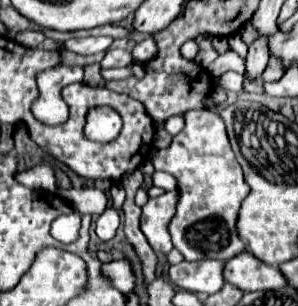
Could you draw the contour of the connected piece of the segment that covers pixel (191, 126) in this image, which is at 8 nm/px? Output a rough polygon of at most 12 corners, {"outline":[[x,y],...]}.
{"outline":[[187,112],[155,170],[177,180],[169,234],[187,262],[245,250],[249,186],[225,124]]}

